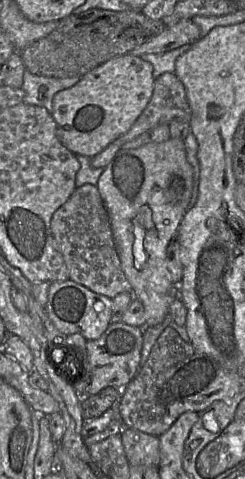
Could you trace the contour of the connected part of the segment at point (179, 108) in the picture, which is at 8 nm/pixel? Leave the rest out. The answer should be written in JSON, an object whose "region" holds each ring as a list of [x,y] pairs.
{"region":[[[166,72],[157,77],[154,81],[153,94],[146,108],[125,134],[121,135],[110,143],[102,152],[91,158],[93,167],[106,168],[124,144],[144,132],[150,131],[162,124],[169,124],[175,118],[185,119],[186,121],[191,120],[191,109],[187,100],[185,87],[176,74]]]}

